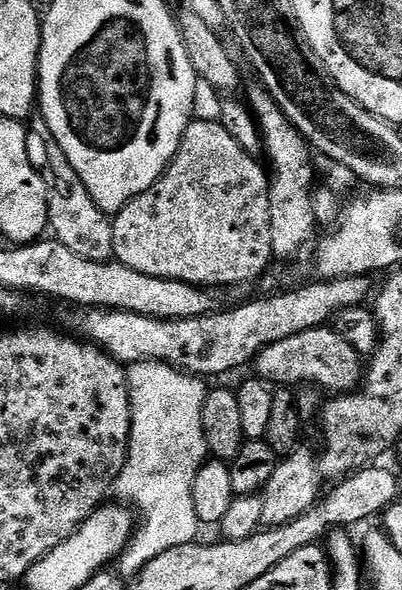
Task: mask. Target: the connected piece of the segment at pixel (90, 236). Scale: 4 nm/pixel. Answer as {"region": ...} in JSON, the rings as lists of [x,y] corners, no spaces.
{"region":[[[33,118],[28,121],[25,137],[27,138],[27,158],[31,166],[43,178],[43,186],[47,190],[47,208],[49,210],[48,231],[52,239],[63,242],[75,254],[82,258],[91,258],[91,262],[112,261],[115,250],[115,230],[110,213],[103,211],[91,198],[91,190],[83,186],[83,178],[75,174],[75,166],[63,154],[59,142],[55,142],[55,134],[51,134],[51,126],[47,126],[44,118]]]}

